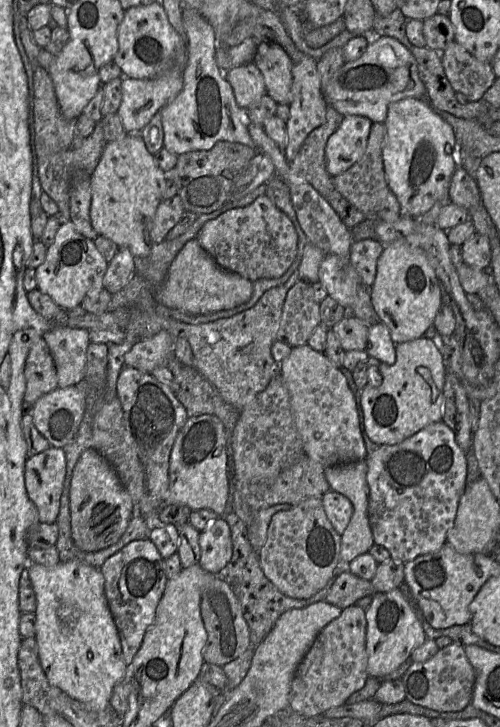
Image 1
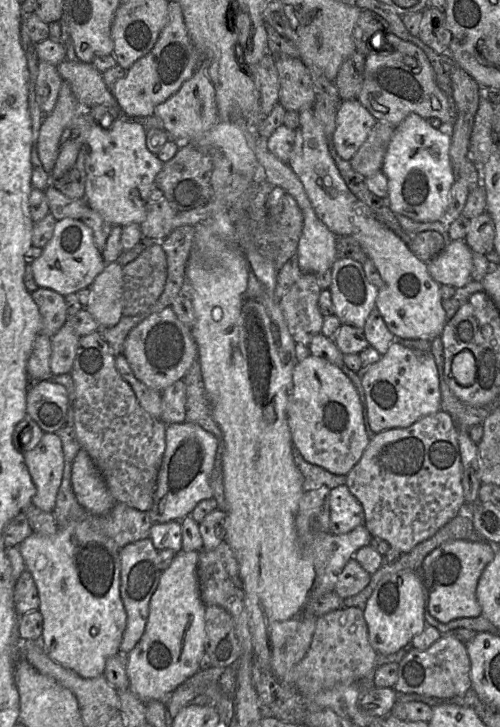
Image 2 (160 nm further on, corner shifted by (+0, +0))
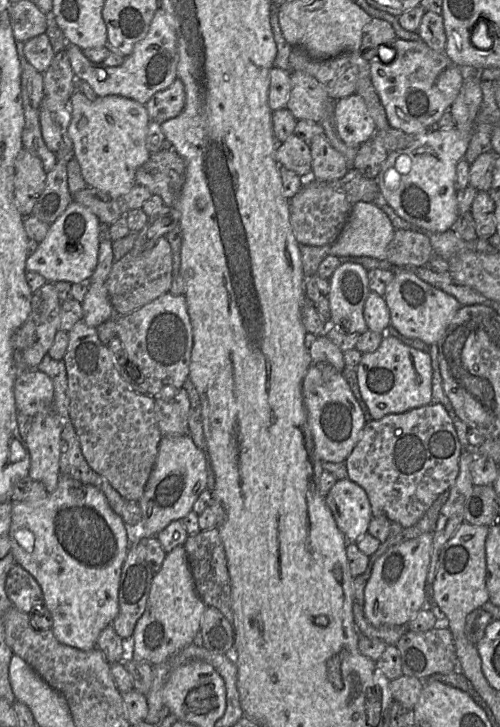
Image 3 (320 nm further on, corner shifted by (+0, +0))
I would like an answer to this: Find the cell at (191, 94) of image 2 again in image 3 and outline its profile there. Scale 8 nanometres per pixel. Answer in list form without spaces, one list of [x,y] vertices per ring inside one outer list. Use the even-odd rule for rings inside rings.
[[[176,78],[166,89],[155,93],[145,104],[150,121],[159,124],[177,117],[185,106],[185,89]]]

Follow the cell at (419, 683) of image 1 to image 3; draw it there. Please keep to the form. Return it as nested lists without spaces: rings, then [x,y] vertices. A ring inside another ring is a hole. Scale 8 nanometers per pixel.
[[[434,627],[426,632],[409,630],[397,643],[402,674],[427,681],[434,674],[458,671],[451,630]]]

